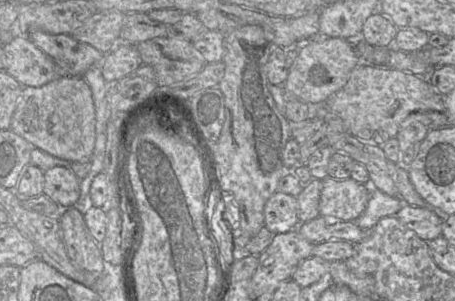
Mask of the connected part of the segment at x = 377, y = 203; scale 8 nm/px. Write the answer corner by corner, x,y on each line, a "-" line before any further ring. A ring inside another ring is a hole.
372,189
370,198
363,214
355,221
358,227
366,232
383,217
396,216
404,202
399,196
389,196
378,189

